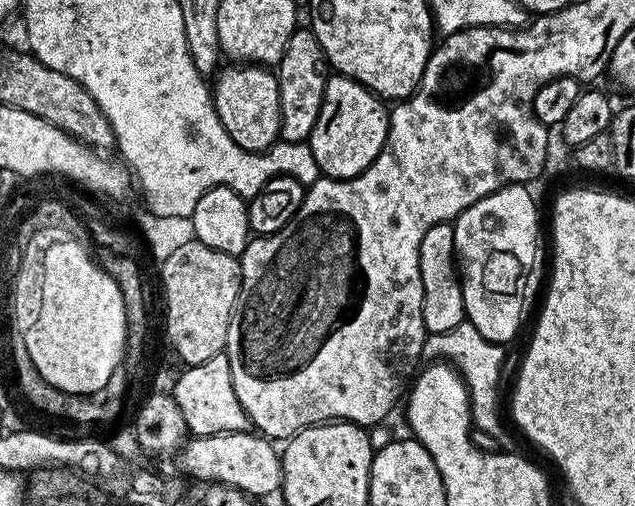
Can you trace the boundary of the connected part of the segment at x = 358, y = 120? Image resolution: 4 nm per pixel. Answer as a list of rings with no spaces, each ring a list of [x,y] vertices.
[[[331,74],[320,117],[316,117],[316,129],[312,129],[308,140],[319,172],[331,179],[356,177],[381,153],[389,128],[388,107],[379,96],[346,75]]]

